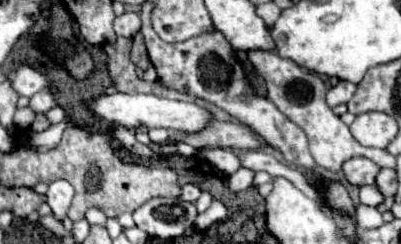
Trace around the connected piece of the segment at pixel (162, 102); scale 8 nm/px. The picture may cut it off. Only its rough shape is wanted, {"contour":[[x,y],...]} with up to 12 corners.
{"contour":[[155,94],[101,96],[89,108],[125,128],[197,134],[213,114]]}

